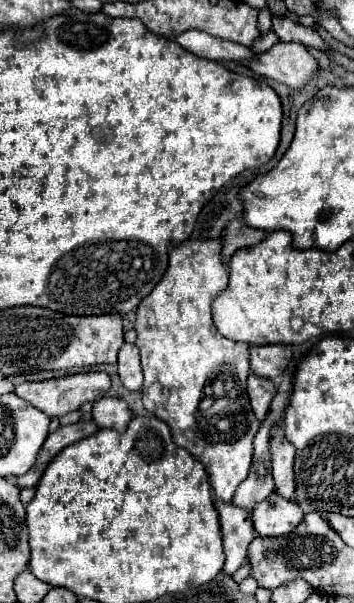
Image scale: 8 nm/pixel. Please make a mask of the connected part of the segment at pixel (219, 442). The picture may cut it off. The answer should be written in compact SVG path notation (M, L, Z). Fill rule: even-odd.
M185 240L179 246L171 246L165 278L161 278L149 298L145 298L137 308L135 346L141 350L141 366L145 374L143 406L153 416L169 424L177 446L185 448L189 454L193 454L193 458L205 464L207 472L211 474L213 494L223 502L231 502L237 486L249 474L253 460L253 438L261 428L261 422L255 418L245 392L245 380L249 376L249 346L219 334L211 318L211 304L225 290L225 286L227 270L221 262L221 240Z

